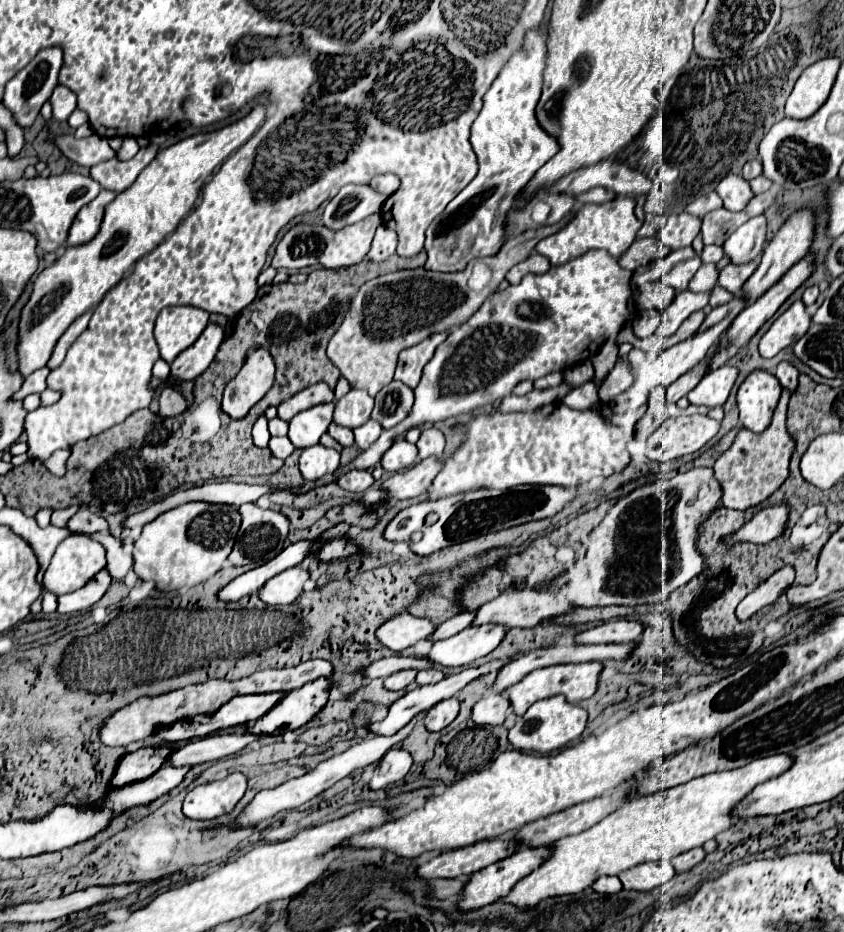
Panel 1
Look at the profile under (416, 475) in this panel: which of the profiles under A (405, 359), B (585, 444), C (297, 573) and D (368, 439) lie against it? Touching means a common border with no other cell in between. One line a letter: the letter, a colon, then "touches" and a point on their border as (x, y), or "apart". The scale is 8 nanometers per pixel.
A: apart
B: touches (435, 476)
C: apart
D: apart

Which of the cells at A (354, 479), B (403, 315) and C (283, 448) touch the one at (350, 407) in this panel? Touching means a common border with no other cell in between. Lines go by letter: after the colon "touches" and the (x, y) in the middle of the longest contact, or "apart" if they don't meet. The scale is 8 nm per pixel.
A: apart
B: touches (364, 390)
C: apart

